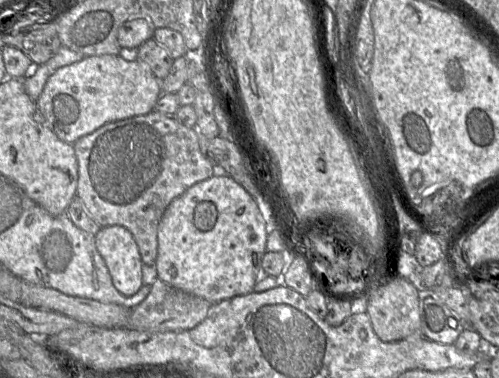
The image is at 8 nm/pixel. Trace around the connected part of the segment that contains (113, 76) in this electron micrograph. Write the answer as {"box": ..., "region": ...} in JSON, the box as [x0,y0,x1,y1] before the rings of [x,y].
{"box":[36,55,161,144],"region":[[[102,55],[85,57],[57,69],[47,80],[36,103],[41,117],[57,137],[74,144],[105,124],[154,111],[161,95],[161,82],[136,57]]]}

